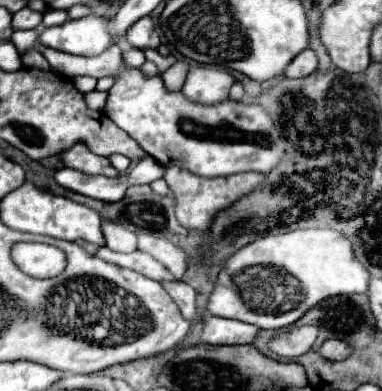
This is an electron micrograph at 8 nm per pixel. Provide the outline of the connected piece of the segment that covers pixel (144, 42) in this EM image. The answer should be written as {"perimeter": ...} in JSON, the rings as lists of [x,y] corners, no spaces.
{"perimeter":[[[144,16],[142,20],[134,22],[130,26],[130,30],[126,32],[126,42],[140,50],[146,50],[146,48],[156,50],[160,46],[160,34],[158,34],[158,26],[156,26],[154,18]]]}

